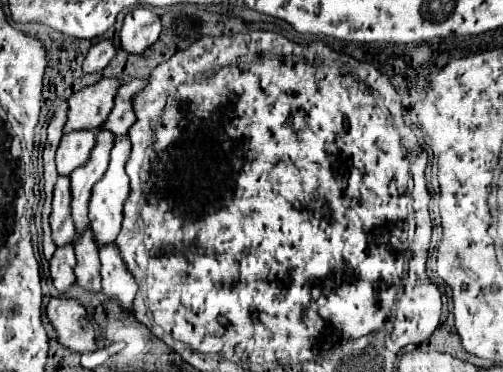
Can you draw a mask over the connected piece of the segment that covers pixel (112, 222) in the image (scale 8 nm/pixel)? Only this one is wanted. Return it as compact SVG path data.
M126 135L126 137L122 137L122 141L114 141L112 153L110 153L108 171L104 173L104 177L92 189L92 197L90 197L90 227L92 227L94 237L96 237L100 247L110 243L110 241L114 241L118 231L120 231L122 207L124 207L126 197L130 195L130 179L126 177L126 171L124 171L128 157L130 157L130 139Z

